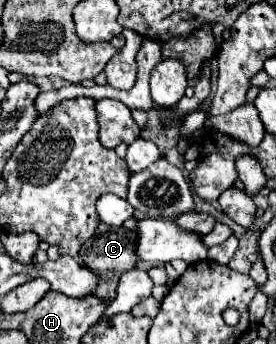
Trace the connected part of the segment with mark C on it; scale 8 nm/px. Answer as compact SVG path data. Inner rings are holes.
M100 223L98 233L82 245L82 257L86 261L86 267L100 275L100 285L96 287L94 295L112 303L120 275L128 269L134 269L136 263L140 261L136 257L136 231L126 229L126 227L110 227L110 225Z

